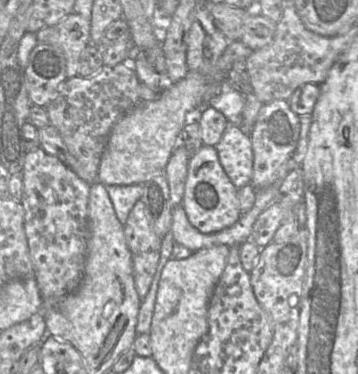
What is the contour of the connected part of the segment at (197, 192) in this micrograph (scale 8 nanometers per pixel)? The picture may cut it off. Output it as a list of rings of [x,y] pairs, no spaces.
[[[205,145],[192,154],[188,162],[188,174],[182,206],[190,223],[202,233],[221,231],[234,225],[241,217],[237,188],[224,171],[215,146]]]

